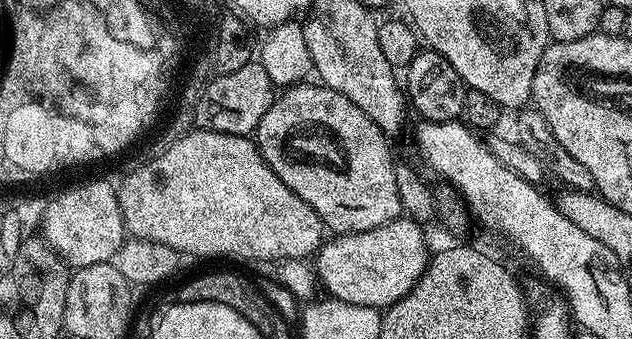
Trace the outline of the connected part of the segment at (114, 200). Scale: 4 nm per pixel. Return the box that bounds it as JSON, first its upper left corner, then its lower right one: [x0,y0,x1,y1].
[49,178,128,269]

